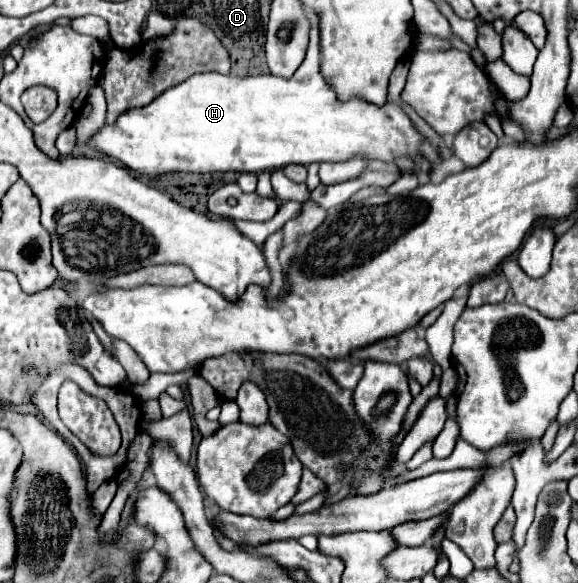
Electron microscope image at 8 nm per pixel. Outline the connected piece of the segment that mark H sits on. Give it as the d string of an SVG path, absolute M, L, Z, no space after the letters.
M316 25L309 33L305 60L291 78L277 78L273 74L247 78L217 72L193 74L185 82L157 96L151 104L119 114L113 124L105 124L101 130L97 130L85 146L99 150L129 170L147 176L171 172L263 172L283 168L287 164L341 162L351 156L383 162L393 162L397 156L421 156L423 136L415 130L399 104L373 106L359 98L337 102L333 88L327 86L319 72L319 42L319 28Z

